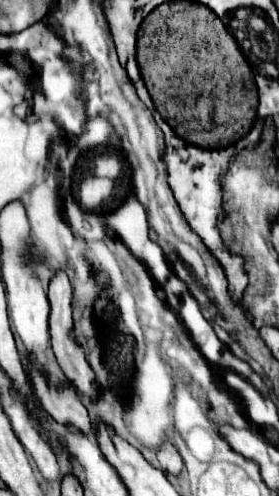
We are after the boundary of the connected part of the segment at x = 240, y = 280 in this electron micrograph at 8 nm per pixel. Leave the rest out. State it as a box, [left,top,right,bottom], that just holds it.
[166,158,246,300]

